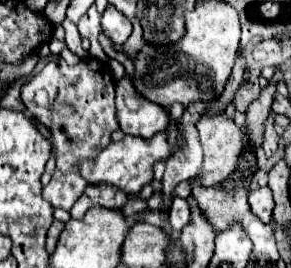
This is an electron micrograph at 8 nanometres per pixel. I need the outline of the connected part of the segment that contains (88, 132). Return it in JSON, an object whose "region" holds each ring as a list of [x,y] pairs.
{"region":[[[55,57],[43,67],[39,75],[21,87],[21,99],[31,117],[49,129],[53,155],[57,159],[53,179],[47,187],[43,187],[43,199],[53,207],[71,211],[87,187],[75,167],[77,159],[89,159],[89,155],[93,155],[97,147],[105,147],[111,141],[111,133],[119,129],[115,109],[115,81],[111,71],[107,63],[95,57],[83,57],[77,65],[67,65],[65,59]]]}

